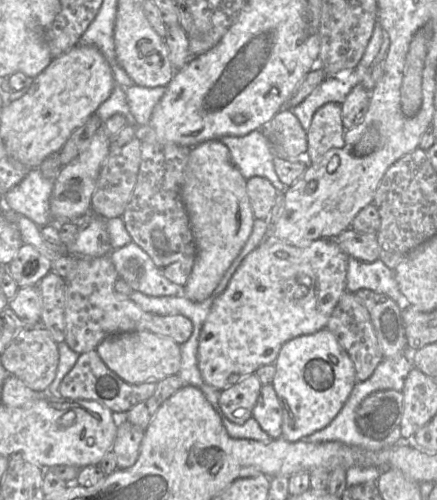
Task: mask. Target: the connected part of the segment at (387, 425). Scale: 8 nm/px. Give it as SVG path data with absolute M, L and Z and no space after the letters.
M385 390L370 394L359 404L355 421L363 435L383 440L400 425L402 414L402 392Z

